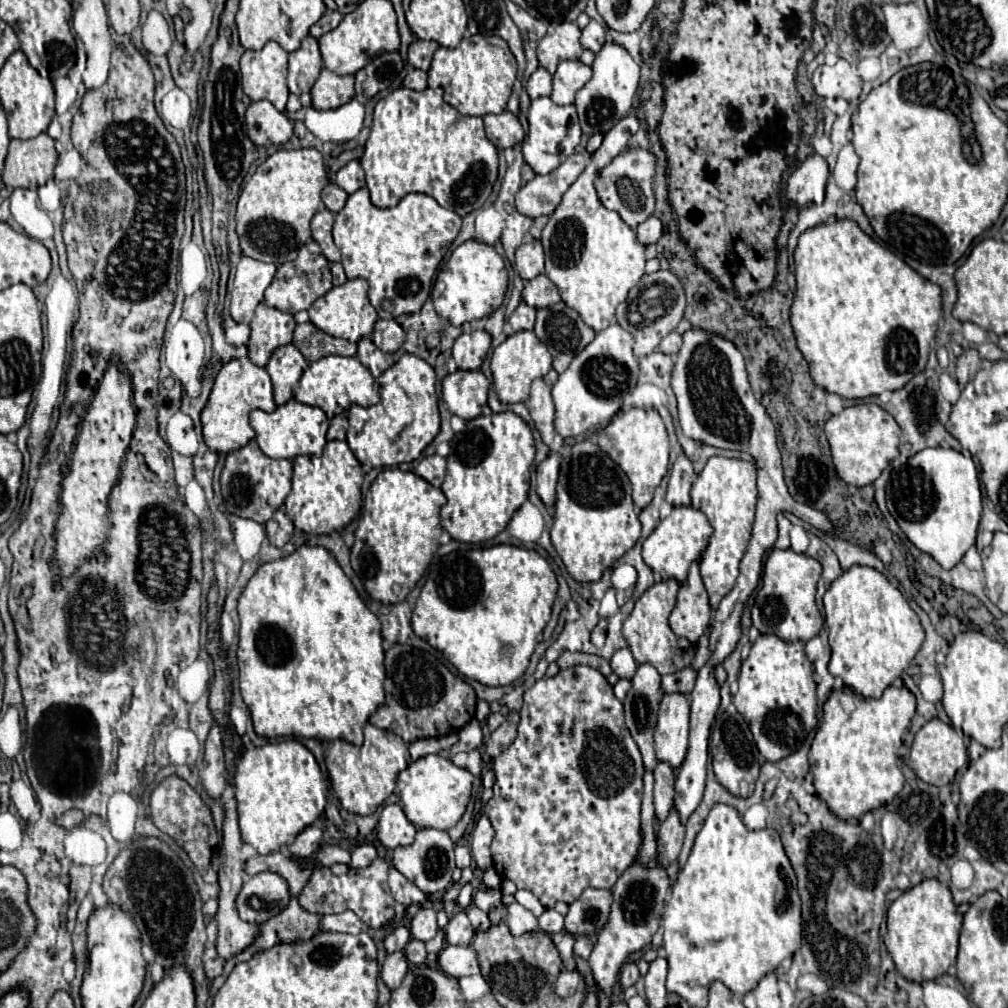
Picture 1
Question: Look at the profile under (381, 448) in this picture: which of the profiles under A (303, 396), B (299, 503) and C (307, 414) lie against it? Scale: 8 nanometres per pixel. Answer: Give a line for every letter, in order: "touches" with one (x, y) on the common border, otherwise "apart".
A: touches (370, 405)
B: touches (353, 453)
C: apart

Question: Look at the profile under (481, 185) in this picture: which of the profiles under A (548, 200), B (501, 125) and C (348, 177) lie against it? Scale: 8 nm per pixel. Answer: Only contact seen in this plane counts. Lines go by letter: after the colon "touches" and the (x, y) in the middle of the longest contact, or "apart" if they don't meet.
A: apart
B: touches (487, 136)
C: touches (363, 171)

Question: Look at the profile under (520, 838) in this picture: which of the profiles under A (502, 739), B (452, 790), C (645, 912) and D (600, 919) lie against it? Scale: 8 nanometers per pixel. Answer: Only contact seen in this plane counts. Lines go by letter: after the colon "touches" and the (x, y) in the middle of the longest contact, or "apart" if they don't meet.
A: touches (514, 737)
B: apart
C: touches (622, 873)
D: touches (585, 889)

